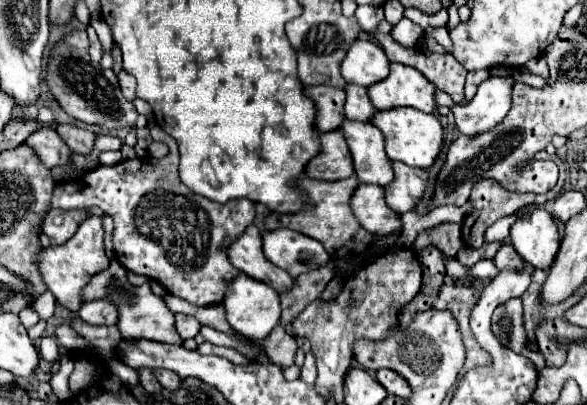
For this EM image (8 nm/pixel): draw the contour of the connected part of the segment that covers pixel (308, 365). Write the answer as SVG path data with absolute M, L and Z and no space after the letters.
M312 352L306 354L306 362L302 366L302 376L300 378L304 382L308 382L308 384L314 384L314 380L316 380L316 362L314 362L314 354Z

